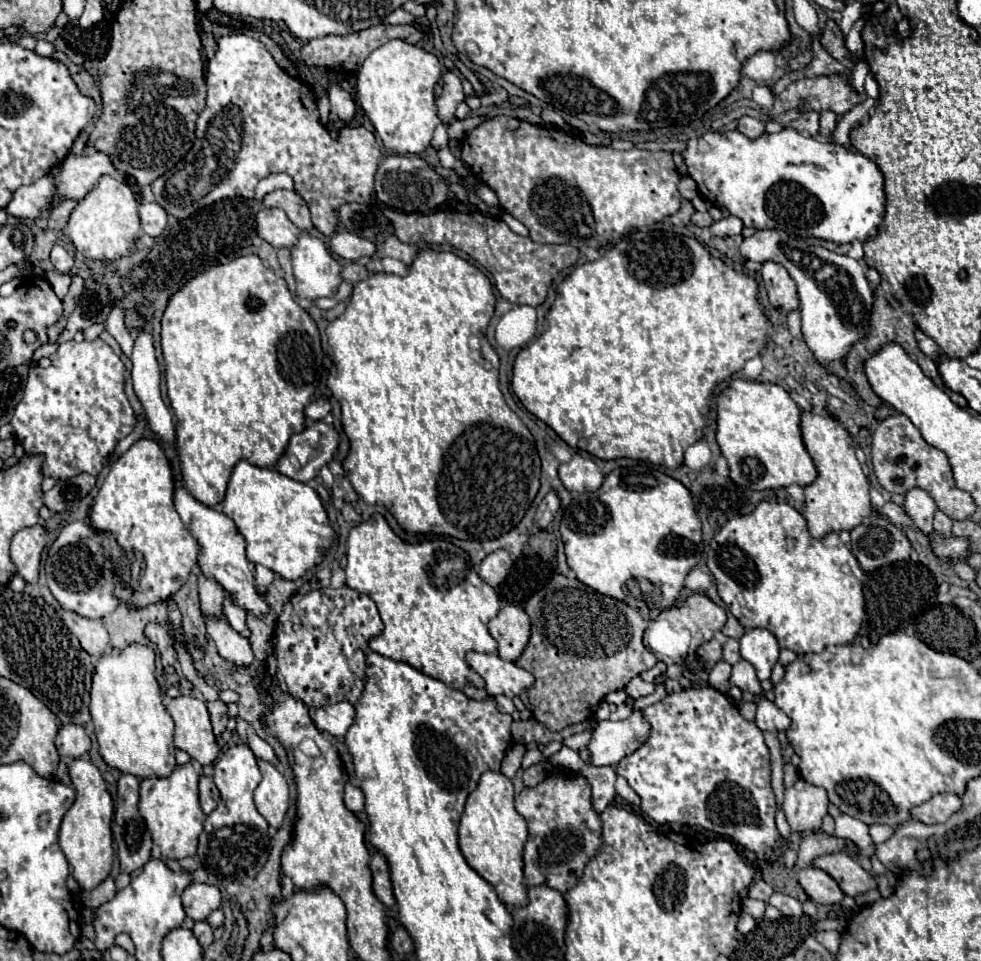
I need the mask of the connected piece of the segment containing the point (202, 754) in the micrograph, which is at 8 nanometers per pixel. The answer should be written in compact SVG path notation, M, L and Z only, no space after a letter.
M194 696L172 698L166 702L166 710L176 724L174 730L176 750L184 750L192 760L200 762L202 766L212 764L220 754L222 746L232 738L233 732L225 730L222 742L216 742L206 702L200 698Z

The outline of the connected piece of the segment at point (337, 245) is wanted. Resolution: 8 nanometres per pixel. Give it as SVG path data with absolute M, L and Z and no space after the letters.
M332 234L328 248L334 256L346 262L354 262L360 256L372 256L376 252L376 244L356 234Z

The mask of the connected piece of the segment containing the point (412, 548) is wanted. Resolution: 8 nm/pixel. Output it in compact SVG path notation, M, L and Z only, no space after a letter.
M374 514L370 520L350 530L346 556L348 556L348 564L344 568L346 584L362 594L368 594L376 602L380 618L384 622L384 630L368 642L370 650L398 662L408 662L416 670L456 690L462 690L466 682L472 682L478 688L484 686L482 678L468 668L464 654L468 650L474 652L496 650L496 640L490 636L486 624L490 622L490 618L498 614L500 602L494 588L490 588L478 576L470 556L460 546L454 546L450 540L442 536L434 536L418 544L404 542L400 536L394 534L394 530L388 526L382 514Z

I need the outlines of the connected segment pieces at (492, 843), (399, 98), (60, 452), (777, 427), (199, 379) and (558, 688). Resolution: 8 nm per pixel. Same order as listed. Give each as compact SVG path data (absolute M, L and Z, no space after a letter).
M484 772L478 786L468 794L460 818L458 842L468 866L490 882L498 898L508 906L524 906L528 902L526 886L522 884L522 850L526 836L526 820L514 810L512 782L500 772Z
M390 40L376 48L358 68L358 104L388 150L396 154L422 154L430 146L432 132L440 124L434 106L434 86L438 80L438 58L404 40Z
M96 338L94 342L84 340L80 344L74 340L64 342L50 356L50 360L52 364L48 368L30 368L24 396L10 420L16 440L24 446L28 456L44 456L44 478L50 476L54 480L64 480L82 472L98 476L116 444L134 428L134 410L124 394L124 364L100 338Z
M736 378L720 392L716 414L716 442L738 486L778 490L790 484L808 486L816 480L816 468L800 436L800 408L780 386Z
M244 256L236 258L228 264L212 266L204 270L204 274L198 274L196 278L190 278L180 290L176 290L168 298L168 306L162 314L162 352L164 352L164 362L166 362L166 386L168 386L168 398L170 406L176 414L176 448L178 448L178 458L180 458L180 468L182 468L182 478L186 482L188 492L204 502L206 506L216 506L222 502L226 484L230 480L232 468L238 460L248 460L254 466L274 466L278 458L284 454L286 444L294 432L304 430L304 408L310 402L314 394L314 384L316 384L316 368L322 364L322 348L320 348L320 332L312 316L300 308L294 300L294 296L288 292L286 282L274 274L274 270L266 268L264 262L256 256Z
M562 574L552 576L550 582L526 602L524 610L532 622L532 636L516 664L536 678L536 682L528 688L530 704L534 706L532 714L550 732L560 732L570 724L586 722L596 714L606 694L626 688L626 684L634 676L642 674L644 670L656 664L656 656L642 644L642 636L648 622L640 616L640 612L628 608L624 602L598 594L576 578L568 578Z

